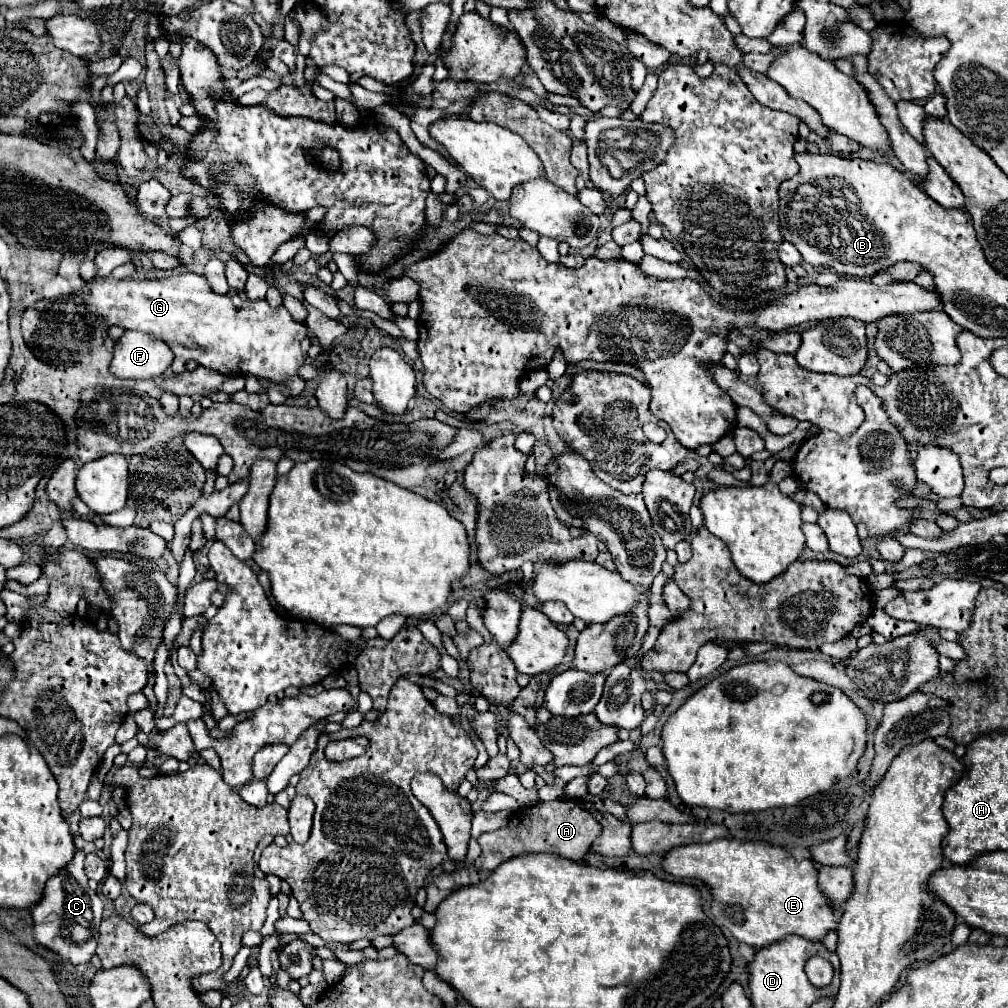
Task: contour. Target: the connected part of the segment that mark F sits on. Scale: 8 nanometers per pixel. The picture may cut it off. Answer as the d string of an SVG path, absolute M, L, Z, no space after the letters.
M125 331L117 341L111 373L121 379L151 379L163 375L173 361L171 347L143 331Z

